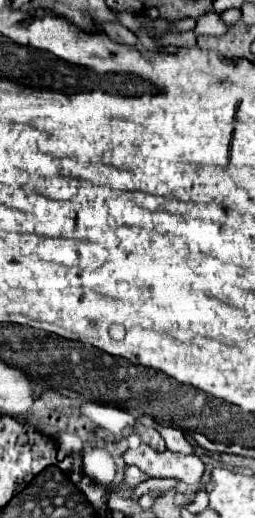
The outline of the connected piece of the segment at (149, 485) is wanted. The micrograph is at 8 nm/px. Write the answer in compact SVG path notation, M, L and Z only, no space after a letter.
M150 477L150 479L142 481L140 485L136 485L136 487L132 489L132 499L136 501L140 495L144 495L144 493L148 493L148 491L168 491L168 489L172 489L176 483L178 483L178 481L174 481L174 479L154 479L154 477Z

